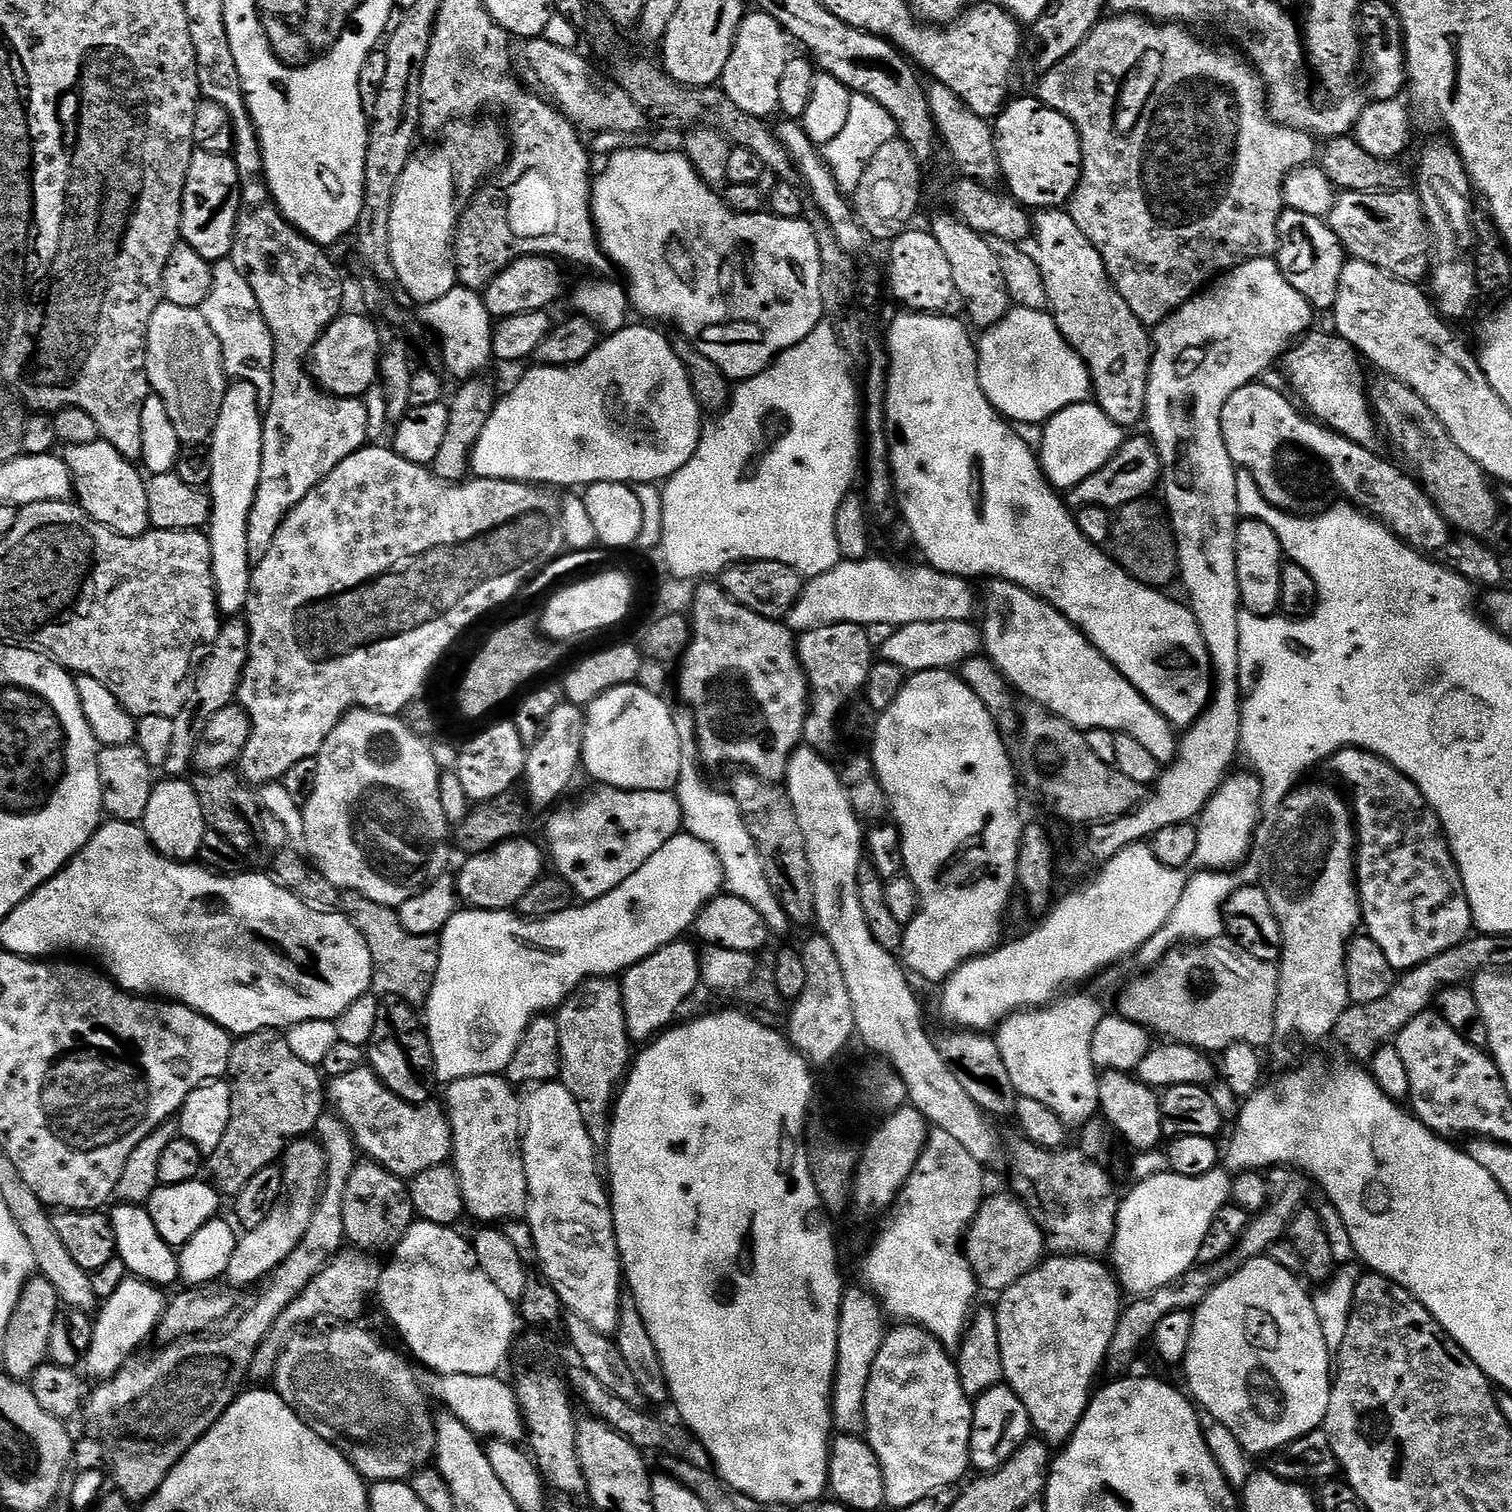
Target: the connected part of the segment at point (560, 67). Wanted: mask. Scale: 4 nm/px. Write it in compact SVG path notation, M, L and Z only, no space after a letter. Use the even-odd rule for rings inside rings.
M528 38L523 44L525 66L536 75L537 82L541 84L539 87L546 93L547 99L555 104L560 113L567 120L571 120L577 129L585 133L588 131L588 134L599 132L633 134L645 131L644 111L619 86L599 88L595 78L592 77L591 66L579 56L579 51L554 46L552 42L543 38Z

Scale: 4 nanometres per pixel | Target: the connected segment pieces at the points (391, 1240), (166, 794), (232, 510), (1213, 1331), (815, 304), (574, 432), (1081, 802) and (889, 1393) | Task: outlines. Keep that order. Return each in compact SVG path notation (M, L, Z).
M364 1158L356 1163L354 1174L350 1174L350 1182L346 1182L346 1195L342 1198L345 1241L351 1247L373 1254L387 1253L395 1248L413 1222L414 1213L407 1183L370 1159Z
M164 778L161 784L159 781L150 794L142 827L152 845L166 858L181 862L195 861L200 855L202 838L210 831L202 814L202 802L196 793L195 783L184 778Z
M232 380L222 398L218 426L214 426L210 441L212 518L206 529L211 546L211 572L214 574L216 600L221 615L228 618L241 615L248 604L253 567L247 549L247 527L262 474L263 441L264 417L254 386L245 380Z
M1259 1256L1246 1262L1230 1278L1226 1278L1217 1288L1210 1290L1210 1294L1194 1312L1194 1330L1190 1334L1190 1350L1182 1365L1184 1376L1188 1379L1189 1389L1187 1388L1187 1391L1190 1393L1191 1399L1205 1413L1208 1411L1212 1415L1211 1419L1215 1423L1226 1426L1226 1430L1230 1430L1230 1434L1234 1434L1234 1438L1238 1438L1238 1442L1242 1444L1249 1457L1252 1458L1264 1455L1267 1457L1273 1452L1279 1452L1290 1442L1317 1431L1323 1425L1326 1410L1330 1406L1330 1393L1332 1393L1332 1381L1334 1379L1334 1356L1327 1350L1321 1323L1318 1320L1318 1314L1315 1313L1313 1297L1296 1280L1299 1280L1297 1273L1282 1270L1282 1266L1278 1266L1278 1262L1274 1262L1269 1256Z
M652 146L624 148L607 157L605 164L608 165L601 170L600 177L598 172L592 182L592 221L596 223L596 237L599 238L600 246L608 259L617 269L621 268L624 271L624 276L628 279L628 284L626 283L628 299L635 311L637 308L642 315L649 316L644 317L649 321L665 320L666 323L673 324L677 328L676 332L688 339L699 354L705 355L729 381L748 380L751 376L763 372L776 357L790 350L790 346L798 346L798 342L802 342L802 338L806 338L806 334L810 334L810 330L814 330L825 319L820 289L822 262L812 225L804 218L787 220L764 210L750 214L732 212L724 204L721 193L699 176L684 155L679 151L655 152L653 148Z
M633 323L631 326L625 326L620 329L618 332L613 332L607 338L601 339L600 345L590 353L581 364L573 364L570 368L546 368L543 366L532 366L532 369L509 390L508 393L501 395L496 401L496 409L493 410L488 415L488 421L486 426L482 430L482 434L478 438L478 442L475 446L472 447L472 462L470 465L470 472L473 477L482 479L482 480L518 480L526 484L531 484L533 486L552 486L548 484L557 484L560 488L570 488L566 490L572 490L575 484L580 484L579 486L587 486L590 484L597 484L598 482L618 482L619 484L631 484L633 486L641 486L640 484L656 484L659 485L665 480L669 480L675 472L682 470L682 466L686 466L686 462L690 462L690 458L694 458L694 450L698 446L700 441L700 434L702 431L702 409L699 402L695 398L694 390L691 388L691 382L688 378L687 370L683 366L682 361L679 360L678 356L675 354L672 349L672 341L668 336L664 337L662 333L659 332L659 327L649 326L647 323L636 324Z
M1028 706L1025 712L1023 709L1019 736L1016 748L1014 744L1014 764L1019 779L1023 787L1025 784L1030 791L1037 792L1060 820L1083 826L1116 820L1139 808L1146 798L1145 785L1133 782L1113 765L1099 760L1090 746L1086 746L1081 729L1067 724L1043 706Z
M900 1322L892 1327L885 1331L881 1349L870 1369L863 1435L874 1454L878 1454L882 1466L882 1478L886 1484L885 1505L889 1509L902 1510L918 1502L918 1498L926 1498L926 1494L934 1490L959 1485L965 1479L963 1476L970 1472L973 1401L966 1390L962 1390L957 1361L942 1341L917 1324Z

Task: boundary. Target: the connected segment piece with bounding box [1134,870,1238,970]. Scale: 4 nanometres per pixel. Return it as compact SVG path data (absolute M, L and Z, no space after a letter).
M1200 870L1188 876L1188 885L1182 890L1182 898L1170 914L1168 921L1147 940L1140 951L1135 953L1134 960L1141 964L1141 969L1151 970L1161 958L1177 947L1181 942L1203 942L1206 940L1218 940L1225 935L1224 931L1224 905L1232 899L1238 891L1238 883L1228 870Z

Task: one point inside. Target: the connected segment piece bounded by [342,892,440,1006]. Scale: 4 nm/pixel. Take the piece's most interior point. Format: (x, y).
(404, 966)

